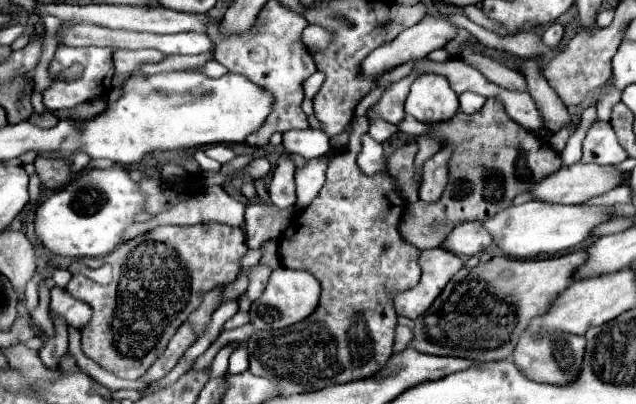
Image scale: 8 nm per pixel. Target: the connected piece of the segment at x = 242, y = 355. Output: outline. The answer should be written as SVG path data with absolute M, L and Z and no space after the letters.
M237 348L231 358L229 358L229 368L227 372L229 374L241 374L249 368L249 360L247 360L247 350L245 348Z

